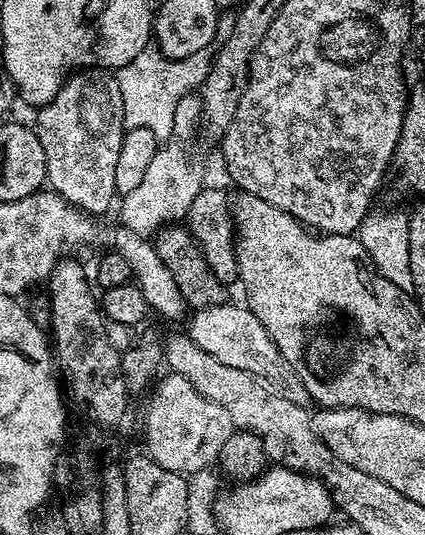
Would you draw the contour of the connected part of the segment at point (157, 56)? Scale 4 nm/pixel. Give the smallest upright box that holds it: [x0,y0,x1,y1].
[114,44,213,141]

